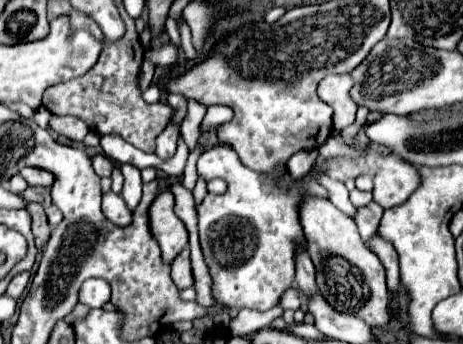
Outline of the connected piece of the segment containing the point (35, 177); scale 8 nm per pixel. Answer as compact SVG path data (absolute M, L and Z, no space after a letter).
M23 168L19 170L19 174L27 180L29 186L51 186L53 182L53 174L47 174L39 168Z

